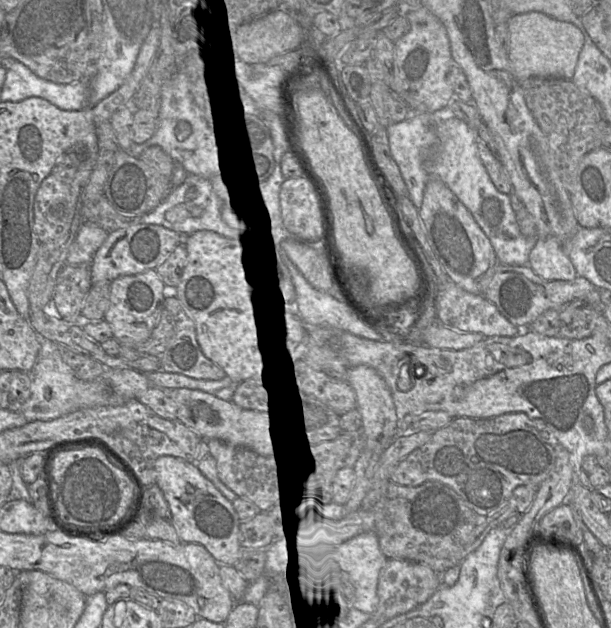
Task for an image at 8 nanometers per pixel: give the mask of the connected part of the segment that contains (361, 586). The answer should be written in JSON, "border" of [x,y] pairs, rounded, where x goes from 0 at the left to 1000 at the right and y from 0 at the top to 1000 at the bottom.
{"border":[[[610,846],[589,849],[543,868],[553,895],[574,912],[583,930],[576,970],[612,975],[619,965],[619,919],[633,887],[625,881],[619,854]]]}

